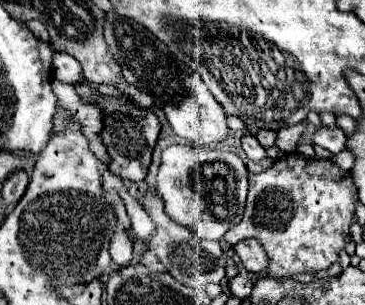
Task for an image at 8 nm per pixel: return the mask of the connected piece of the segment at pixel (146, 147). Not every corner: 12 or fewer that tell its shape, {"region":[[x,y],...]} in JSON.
{"region":[[77,84],[103,110],[111,170],[145,180],[161,124],[151,110]]}

